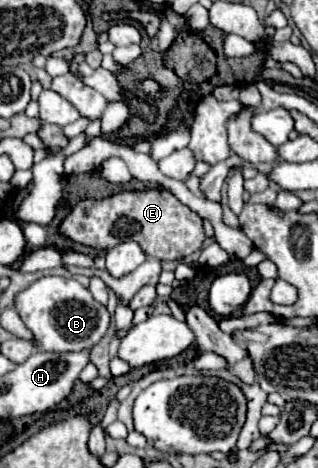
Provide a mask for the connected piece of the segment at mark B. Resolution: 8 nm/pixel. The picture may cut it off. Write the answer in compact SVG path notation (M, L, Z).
M42 277L42 279L34 281L28 289L24 289L16 297L16 307L18 307L18 313L24 321L24 325L34 333L40 351L86 351L86 349L92 349L94 345L98 345L98 341L106 335L106 331L110 327L108 309L104 305L100 305L98 301L94 301L90 291L86 287L82 287L76 279L70 279L70 277Z

